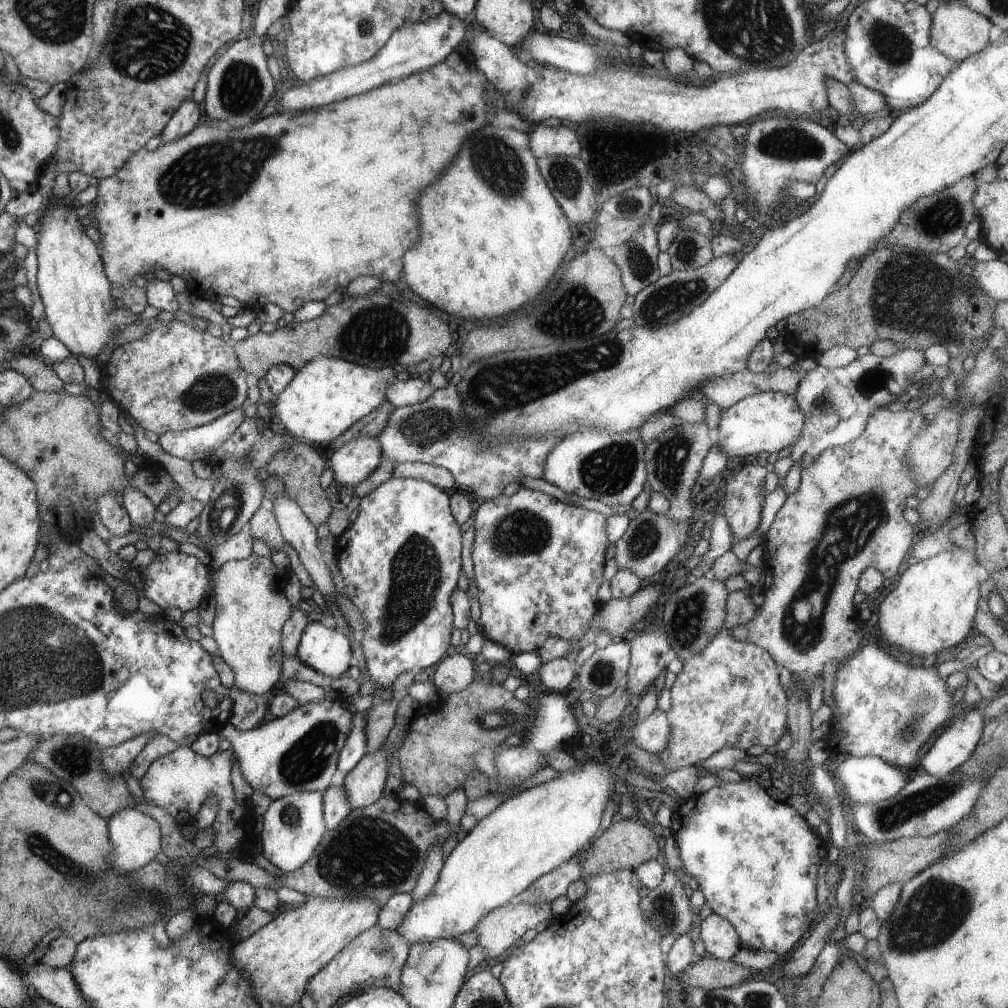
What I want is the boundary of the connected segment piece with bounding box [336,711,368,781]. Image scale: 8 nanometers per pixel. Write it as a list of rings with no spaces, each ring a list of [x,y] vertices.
[[[367,711],[353,713],[352,732],[340,752],[340,763],[337,765],[336,778],[343,781],[346,775],[361,761],[368,752],[366,732]]]

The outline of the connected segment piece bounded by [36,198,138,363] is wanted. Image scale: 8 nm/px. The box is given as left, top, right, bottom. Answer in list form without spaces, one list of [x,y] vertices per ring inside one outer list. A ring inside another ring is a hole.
[[[54,198],[52,208],[42,208],[42,218],[36,226],[38,292],[53,336],[67,346],[74,357],[84,356],[96,363],[96,356],[112,340],[112,332],[132,324],[138,316],[126,307],[116,307],[112,283],[104,274],[105,266],[96,244],[84,234],[76,214],[58,201],[60,198]]]

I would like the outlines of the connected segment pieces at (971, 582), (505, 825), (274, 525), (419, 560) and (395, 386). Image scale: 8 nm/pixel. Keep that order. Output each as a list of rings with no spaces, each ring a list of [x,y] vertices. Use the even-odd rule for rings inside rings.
[[[954,545],[950,551],[912,564],[900,575],[898,585],[878,606],[878,630],[882,638],[896,646],[900,652],[919,656],[930,662],[942,650],[960,644],[971,630],[974,630],[973,620],[977,613],[980,600],[980,583],[988,579],[990,574],[975,552],[970,552]]]
[[[580,759],[573,769],[559,772],[557,778],[536,785],[508,798],[478,824],[461,841],[457,842],[446,858],[433,893],[411,906],[397,931],[408,944],[431,943],[438,939],[452,939],[458,934],[470,932],[481,918],[494,909],[514,899],[537,878],[568,862],[582,853],[601,832],[601,820],[616,780],[606,763],[593,759]]]
[[[259,508],[250,519],[248,530],[256,540],[265,542],[273,552],[285,552],[294,556],[282,536],[275,514],[266,508]]]
[[[390,477],[384,484],[381,484],[360,499],[359,512],[356,521],[352,523],[339,537],[335,540],[335,557],[337,565],[344,578],[345,593],[348,598],[360,609],[366,621],[367,627],[364,632],[358,636],[362,644],[362,652],[364,653],[364,660],[366,660],[366,670],[369,674],[369,679],[378,686],[380,690],[386,690],[394,684],[394,681],[401,676],[402,673],[408,671],[417,671],[420,668],[432,667],[442,656],[444,652],[450,648],[450,632],[455,627],[453,622],[453,608],[450,608],[450,596],[453,596],[456,588],[456,582],[462,574],[460,570],[460,557],[462,550],[462,542],[460,542],[460,526],[456,516],[452,511],[452,500],[441,488],[434,486],[420,479],[397,479]]]
[[[417,376],[407,381],[396,379],[389,386],[387,401],[393,403],[395,407],[415,405],[429,399],[434,391],[430,381],[422,381]]]

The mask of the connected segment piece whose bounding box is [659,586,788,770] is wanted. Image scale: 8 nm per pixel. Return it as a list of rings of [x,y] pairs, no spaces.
[[[749,586],[729,592],[725,607],[727,613],[723,627],[700,654],[682,664],[682,671],[676,675],[671,688],[672,708],[666,713],[671,724],[671,739],[659,757],[664,766],[673,770],[682,766],[698,766],[699,762],[724,746],[746,751],[750,746],[760,744],[769,751],[775,750],[777,740],[787,731],[788,699],[778,678],[780,666],[761,646],[750,641],[741,641],[731,635],[734,627],[745,625],[759,611],[759,607],[750,598]]]

